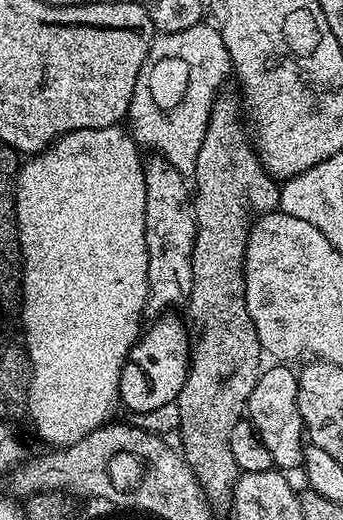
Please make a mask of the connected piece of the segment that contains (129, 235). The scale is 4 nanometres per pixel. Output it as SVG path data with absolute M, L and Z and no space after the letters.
M122 126L102 127L101 129L77 129L70 131L68 135L60 135L50 147L46 147L44 151L40 151L37 155L32 155L20 166L19 173L16 177L16 217L17 229L20 233L20 249L23 254L23 277L22 277L22 296L21 310L23 309L23 338L21 343L27 349L29 361L32 363L32 381L31 388L27 390L26 410L31 410L31 419L35 422L35 431L44 439L45 442L51 443L52 448L58 449L67 447L71 443L81 441L81 437L85 437L89 433L93 433L99 427L104 427L112 422L115 407L120 406L119 401L119 382L121 381L121 369L123 368L123 360L127 358L127 354L131 352L131 347L141 334L141 326L143 315L147 311L147 289L148 289L148 271L149 271L149 253L145 249L145 177L143 176L144 156L141 154L141 148L134 138Z

